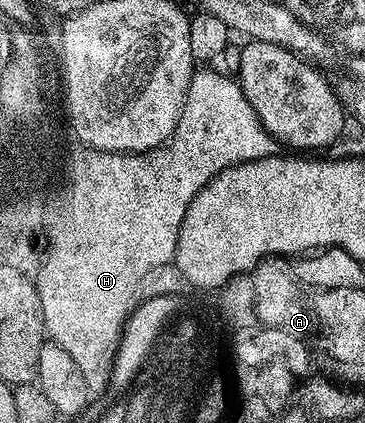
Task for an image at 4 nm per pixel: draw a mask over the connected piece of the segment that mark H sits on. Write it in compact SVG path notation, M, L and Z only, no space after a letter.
M209 69L193 72L173 138L151 151L140 152L143 163L137 163L137 171L113 171L113 167L117 167L117 159L103 157L81 159L81 163L77 163L73 227L57 239L57 247L53 249L42 275L41 292L46 299L47 316L52 317L45 327L59 331L62 346L69 350L77 365L81 366L81 371L85 372L90 396L104 396L105 387L112 377L117 328L121 325L121 315L125 315L125 303L129 303L129 287L133 287L133 283L137 283L137 279L141 279L149 268L169 260L171 253L175 253L175 240L187 213L187 205L191 205L193 198L223 169L278 154L277 140L266 133L255 109L251 109L240 82L236 78L228 79L217 71L205 70Z

